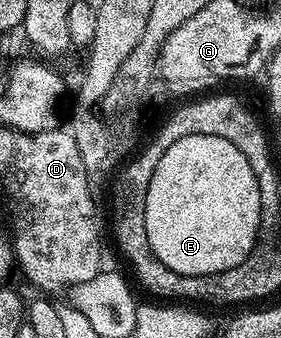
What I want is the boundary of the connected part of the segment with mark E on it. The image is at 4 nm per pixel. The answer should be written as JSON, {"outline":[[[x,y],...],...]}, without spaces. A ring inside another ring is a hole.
{"outline":[[[179,138],[160,159],[147,190],[146,228],[159,262],[179,275],[211,275],[248,258],[260,227],[259,186],[247,158],[225,138]]]}

